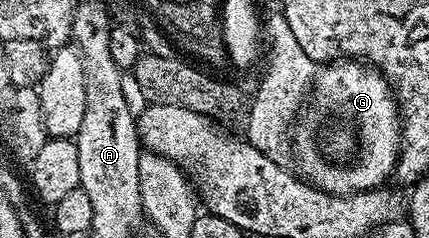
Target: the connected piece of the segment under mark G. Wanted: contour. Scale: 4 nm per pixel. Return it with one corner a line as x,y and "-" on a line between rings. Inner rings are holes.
331,61
324,69
316,70
315,79
312,83
309,94
305,99
305,106
298,112
293,123
293,149
295,145
295,163
298,174
312,187
319,191
324,191
330,195
356,195
358,191
372,191
374,187
382,187
388,182
387,178
392,178
395,164
399,162
399,145
401,142
401,120
399,118
399,108
395,102
395,96
387,83
387,78
378,69
368,65
363,61

